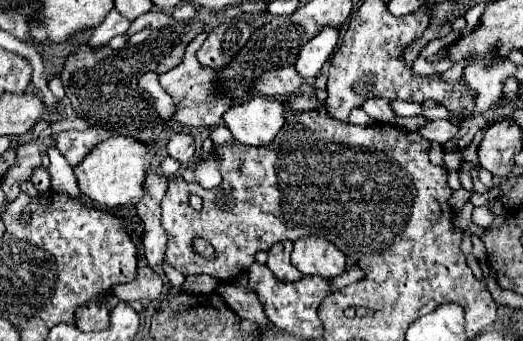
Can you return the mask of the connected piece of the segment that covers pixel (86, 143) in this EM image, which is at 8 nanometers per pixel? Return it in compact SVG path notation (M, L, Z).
M87 128L83 132L79 132L79 130L61 132L55 136L55 140L57 140L57 150L65 158L71 158L71 164L77 164L79 160L83 160L83 156L87 156L87 152L91 152L91 148L99 140L107 140L111 136L113 134L109 134L103 128Z

